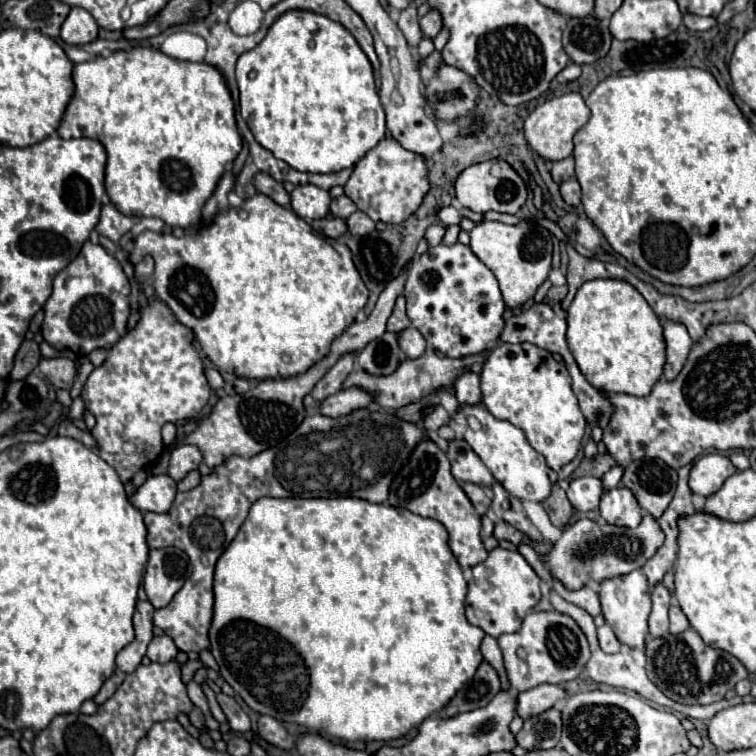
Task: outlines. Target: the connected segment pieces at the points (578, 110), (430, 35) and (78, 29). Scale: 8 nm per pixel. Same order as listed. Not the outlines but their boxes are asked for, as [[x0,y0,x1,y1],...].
[[524,93,590,161],[420,11,442,39],[60,7,98,45]]

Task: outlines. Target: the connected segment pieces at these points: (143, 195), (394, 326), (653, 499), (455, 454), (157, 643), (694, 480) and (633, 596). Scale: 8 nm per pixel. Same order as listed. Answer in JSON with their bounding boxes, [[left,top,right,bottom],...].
[[58,47,242,229],[388,295,410,333],[622,459,676,517],[446,439,496,485],[148,635,178,663],[690,453,736,497],[600,571,650,651]]

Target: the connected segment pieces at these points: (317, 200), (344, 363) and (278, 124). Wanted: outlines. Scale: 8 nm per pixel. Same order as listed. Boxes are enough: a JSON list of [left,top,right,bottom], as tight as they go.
[[292,185,330,221],[312,355,352,401],[236,9,386,173]]

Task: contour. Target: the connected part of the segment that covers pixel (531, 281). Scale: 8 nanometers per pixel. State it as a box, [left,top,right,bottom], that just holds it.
[470,217,552,311]

